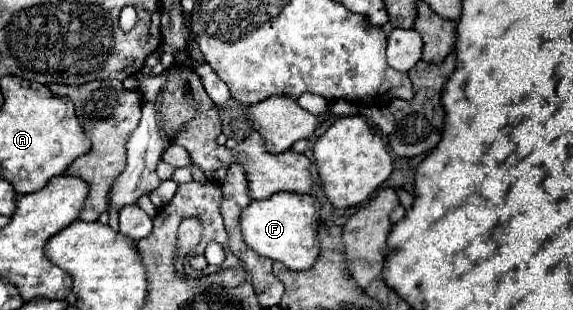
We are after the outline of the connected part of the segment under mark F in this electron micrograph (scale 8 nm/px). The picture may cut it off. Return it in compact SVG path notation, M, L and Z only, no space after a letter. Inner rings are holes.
M275 193L265 201L251 201L251 205L241 213L243 239L259 255L279 261L289 269L301 271L313 267L319 257L319 213L321 205L315 195Z

